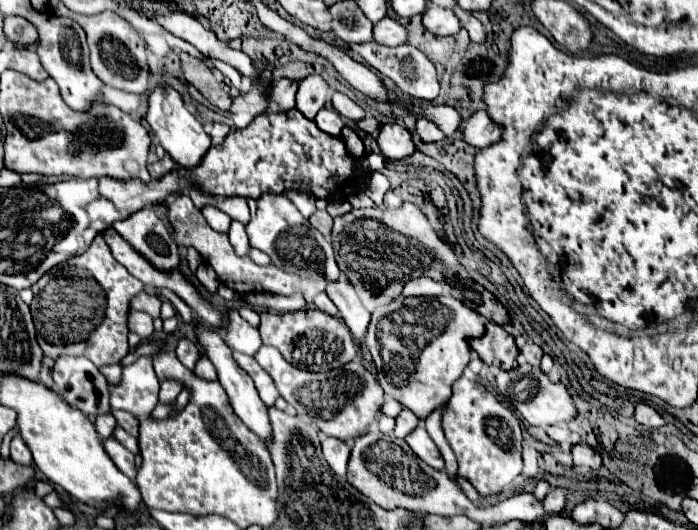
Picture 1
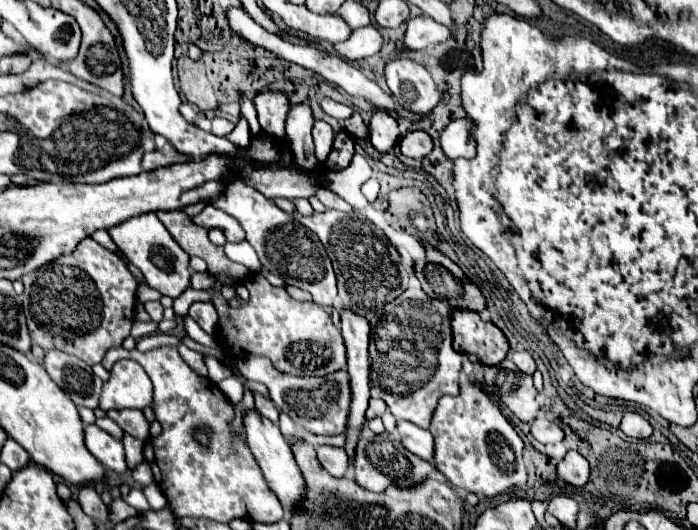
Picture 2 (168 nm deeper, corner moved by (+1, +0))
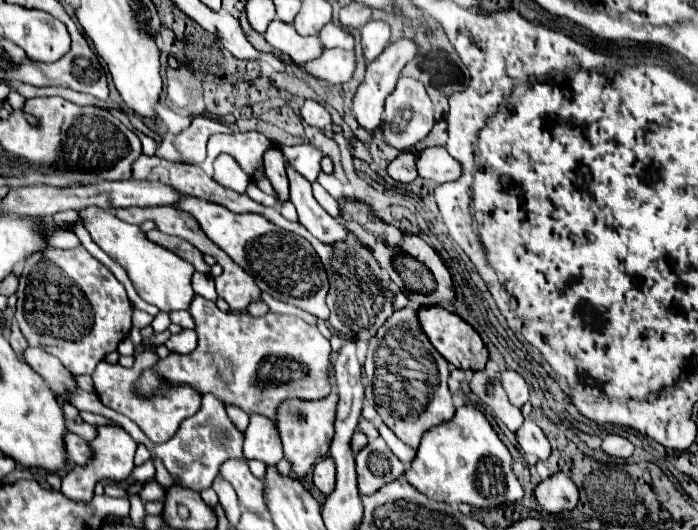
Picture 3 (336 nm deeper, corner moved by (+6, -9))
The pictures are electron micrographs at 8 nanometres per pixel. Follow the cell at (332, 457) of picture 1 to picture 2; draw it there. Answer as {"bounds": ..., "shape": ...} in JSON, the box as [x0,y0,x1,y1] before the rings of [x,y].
{"bounds":[318,445,350,477],"shape":[[[320,445],[318,451],[318,461],[320,465],[334,477],[346,477],[350,473],[350,463],[344,447],[330,447],[330,445]]]}

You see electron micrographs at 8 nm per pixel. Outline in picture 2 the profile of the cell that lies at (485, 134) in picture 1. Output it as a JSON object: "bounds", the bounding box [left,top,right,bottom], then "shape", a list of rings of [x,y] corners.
{"bounds":[440,119,476,161],"shape":[[[458,119],[452,121],[440,135],[440,147],[446,159],[454,161],[458,157],[464,159],[472,159],[476,155],[476,143],[474,139],[468,135],[470,129],[470,121],[468,119]]]}

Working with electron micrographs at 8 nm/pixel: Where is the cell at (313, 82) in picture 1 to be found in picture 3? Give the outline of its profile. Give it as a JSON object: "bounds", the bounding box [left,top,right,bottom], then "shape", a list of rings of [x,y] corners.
{"bounds":[287,164,345,242],"shape":[[[287,164],[287,176],[291,186],[291,202],[297,208],[299,222],[321,242],[345,240],[345,228],[339,226],[339,222],[333,216],[329,216],[313,198],[311,182],[305,180],[305,176],[301,176],[297,170],[293,170],[291,164]]]}

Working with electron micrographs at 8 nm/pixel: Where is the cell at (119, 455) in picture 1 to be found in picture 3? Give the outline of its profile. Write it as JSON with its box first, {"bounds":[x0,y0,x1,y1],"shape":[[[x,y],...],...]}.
{"bounds":[65,432,93,466],"shape":[[[67,432],[65,436],[65,444],[67,444],[67,452],[69,452],[69,460],[77,466],[83,466],[87,462],[93,460],[93,450],[91,446],[77,434],[73,432]]]}

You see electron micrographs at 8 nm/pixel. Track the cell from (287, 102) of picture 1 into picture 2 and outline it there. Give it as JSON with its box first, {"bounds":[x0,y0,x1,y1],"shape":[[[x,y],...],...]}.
{"bounds":[254,93,288,143],"shape":[[[258,93],[254,97],[254,105],[258,111],[258,121],[262,131],[270,137],[270,139],[278,139],[278,143],[282,143],[284,139],[284,123],[286,123],[286,115],[288,115],[288,97],[284,93]]]}

